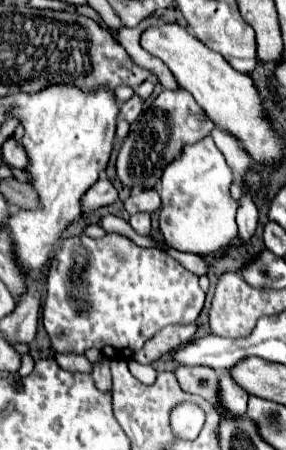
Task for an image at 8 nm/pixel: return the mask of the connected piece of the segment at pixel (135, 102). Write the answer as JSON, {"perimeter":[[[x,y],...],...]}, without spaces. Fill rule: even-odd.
{"perimeter":[[[133,95],[127,103],[123,103],[123,105],[119,107],[119,117],[123,117],[123,119],[129,121],[129,123],[133,123],[133,121],[139,117],[141,107],[143,107],[143,101],[141,101],[137,95]]]}

